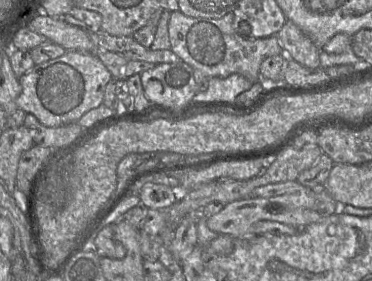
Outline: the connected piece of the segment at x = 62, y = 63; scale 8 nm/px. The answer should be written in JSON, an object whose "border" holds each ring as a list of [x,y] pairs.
{"border":[[[66,51],[60,57],[38,65],[34,64],[28,72],[18,78],[22,90],[16,104],[19,109],[33,114],[46,127],[66,125],[77,122],[86,112],[103,104],[105,87],[111,79],[113,79],[113,76],[96,55]]]}

